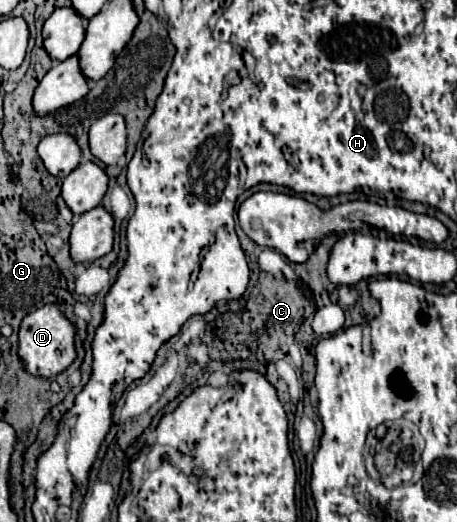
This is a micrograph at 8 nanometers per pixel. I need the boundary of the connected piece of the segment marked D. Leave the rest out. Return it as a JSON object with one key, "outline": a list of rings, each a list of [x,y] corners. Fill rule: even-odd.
{"outline":[[[47,304],[43,308],[33,310],[33,314],[27,314],[21,320],[17,354],[25,362],[25,370],[29,370],[29,374],[39,378],[53,378],[75,360],[73,342],[75,342],[73,324],[63,316],[63,310],[59,308],[59,304]]]}

